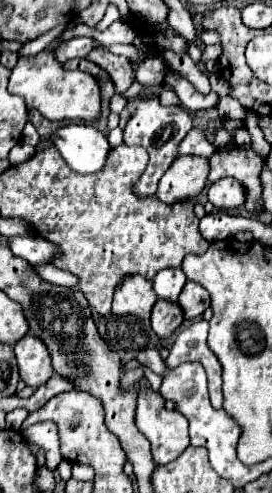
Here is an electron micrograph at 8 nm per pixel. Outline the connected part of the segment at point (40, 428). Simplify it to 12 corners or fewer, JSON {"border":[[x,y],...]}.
{"border":[[35,423],[23,431],[29,443],[45,449],[47,467],[55,471],[61,457],[57,425]]}

